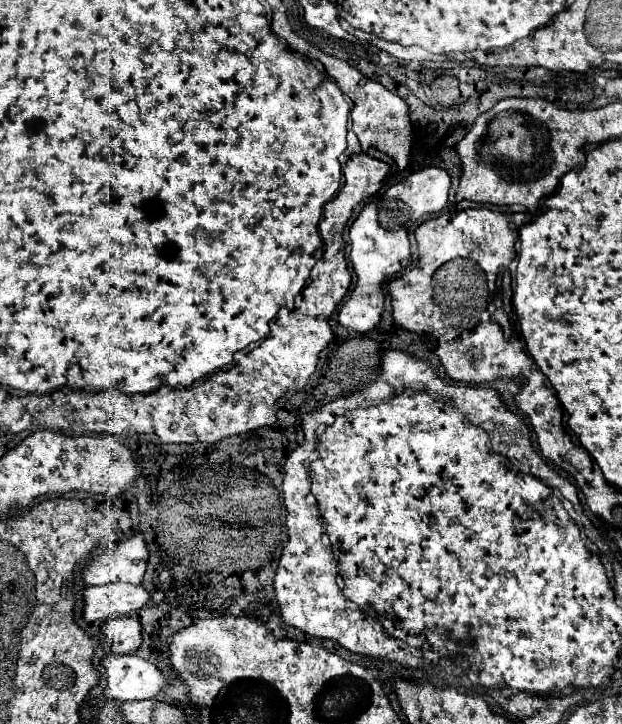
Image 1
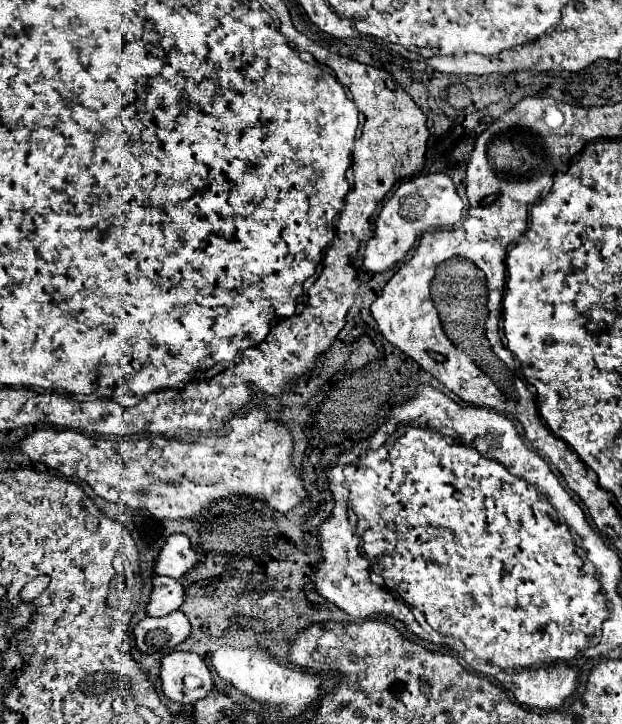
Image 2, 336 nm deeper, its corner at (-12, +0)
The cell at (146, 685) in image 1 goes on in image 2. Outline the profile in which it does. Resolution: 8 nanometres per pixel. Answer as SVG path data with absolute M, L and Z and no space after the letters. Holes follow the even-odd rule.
M190 651L168 653L162 659L160 679L162 679L164 695L176 703L196 703L198 699L206 697L208 691L212 691L212 687L214 687L210 669L196 653L190 653ZM188 675L196 677L200 681L200 687L186 689L184 677L188 677Z

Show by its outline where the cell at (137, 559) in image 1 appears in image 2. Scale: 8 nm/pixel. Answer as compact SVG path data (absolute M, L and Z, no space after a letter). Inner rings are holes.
M170 535L156 561L156 575L180 579L198 565L198 553L188 535Z

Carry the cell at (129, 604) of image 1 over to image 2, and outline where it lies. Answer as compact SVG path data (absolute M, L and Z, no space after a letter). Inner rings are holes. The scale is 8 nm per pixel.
M154 577L154 591L148 601L148 615L150 617L164 617L184 603L186 589L180 581L172 577Z

